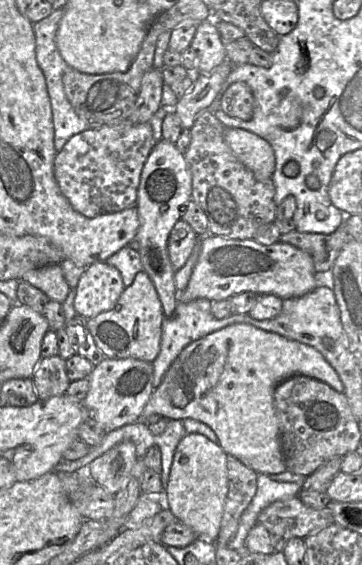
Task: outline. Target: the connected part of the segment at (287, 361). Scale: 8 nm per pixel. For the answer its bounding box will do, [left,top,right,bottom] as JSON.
[139,324,344,474]

